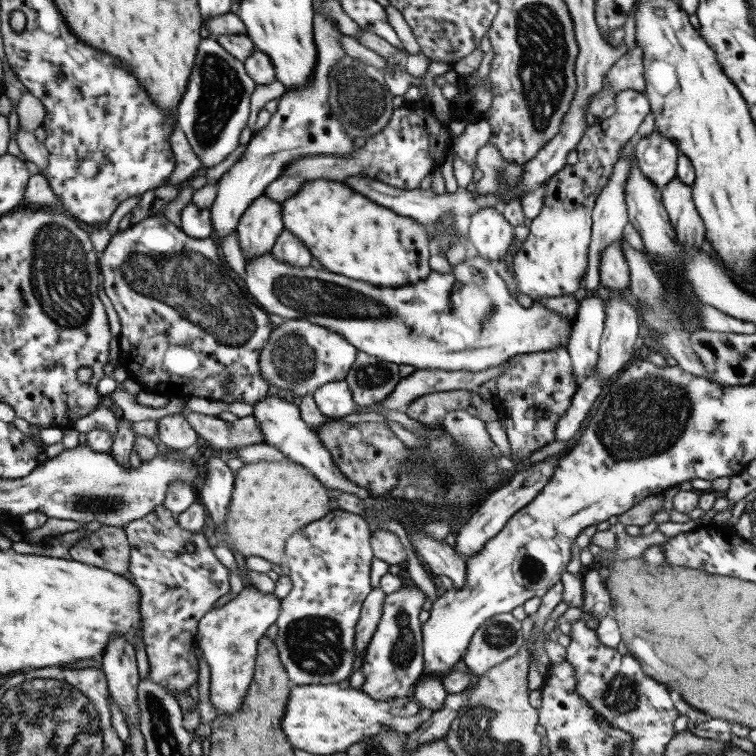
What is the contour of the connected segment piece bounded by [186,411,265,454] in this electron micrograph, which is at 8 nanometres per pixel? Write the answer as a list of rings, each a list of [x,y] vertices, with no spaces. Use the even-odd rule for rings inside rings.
[[[190,411],[186,418],[200,437],[213,448],[222,449],[228,454],[234,448],[265,442],[265,434],[254,415],[238,417],[234,422],[228,422],[218,416]]]

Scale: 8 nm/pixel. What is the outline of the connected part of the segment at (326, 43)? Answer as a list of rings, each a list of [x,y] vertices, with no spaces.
[[[321,12],[314,15],[313,31],[319,53],[311,80],[306,86],[285,92],[281,96],[277,111],[268,126],[253,134],[242,157],[216,182],[217,196],[209,208],[216,240],[223,240],[227,234],[237,229],[240,217],[246,209],[264,194],[264,190],[274,180],[283,176],[290,162],[296,162],[306,156],[348,156],[358,150],[354,145],[354,137],[344,131],[327,101],[330,92],[329,70],[339,58],[347,56],[339,43],[339,36],[344,34],[341,34],[333,18],[328,18]]]

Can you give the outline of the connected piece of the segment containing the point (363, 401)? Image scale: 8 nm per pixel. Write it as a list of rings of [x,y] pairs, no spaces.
[[[358,351],[349,374],[344,378],[354,403],[368,407],[386,400],[401,379],[399,368],[399,364]]]

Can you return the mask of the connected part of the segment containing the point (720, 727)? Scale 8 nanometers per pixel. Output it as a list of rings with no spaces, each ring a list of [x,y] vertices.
[[[670,692],[675,709],[681,716],[688,718],[687,732],[698,738],[706,740],[714,740],[714,742],[728,743],[731,741],[731,726],[728,726],[726,720],[718,720],[718,718],[710,718],[708,714],[692,708],[690,704],[686,704],[682,700],[682,696],[678,692]]]

